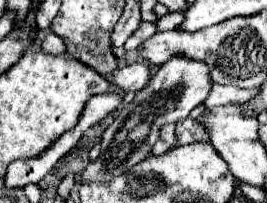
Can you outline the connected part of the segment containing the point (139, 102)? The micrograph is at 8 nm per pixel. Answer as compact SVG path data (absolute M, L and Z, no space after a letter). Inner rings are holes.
M184 54L172 56L160 70L150 78L148 86L144 86L140 92L130 96L130 102L124 102L114 118L114 122L104 130L102 134L102 154L96 162L90 162L84 174L80 176L80 182L96 180L104 182L112 176L116 176L116 170L124 174L128 168L134 164L142 162L150 152L154 142L158 140L158 130L162 124L168 122L178 122L188 118L188 114L208 98L208 92L212 88L212 78L210 78L210 68L202 60L192 60ZM116 152L120 152L120 166L116 164Z

